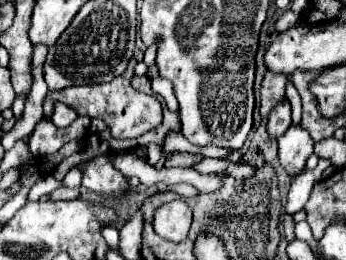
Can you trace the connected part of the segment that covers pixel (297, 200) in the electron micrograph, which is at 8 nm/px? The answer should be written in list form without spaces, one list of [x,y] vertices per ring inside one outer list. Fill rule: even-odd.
[[[320,160],[318,166],[314,170],[308,170],[304,174],[300,174],[292,186],[290,186],[290,194],[288,194],[288,202],[286,202],[286,214],[294,214],[298,210],[302,210],[302,206],[308,202],[310,198],[310,192],[312,192],[312,186],[322,180],[322,172],[324,172],[324,164],[330,164],[328,160]]]

